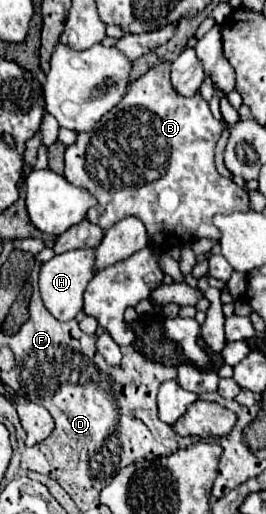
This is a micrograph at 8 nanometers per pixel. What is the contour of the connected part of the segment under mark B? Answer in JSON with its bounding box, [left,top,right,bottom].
[64,61,250,251]

